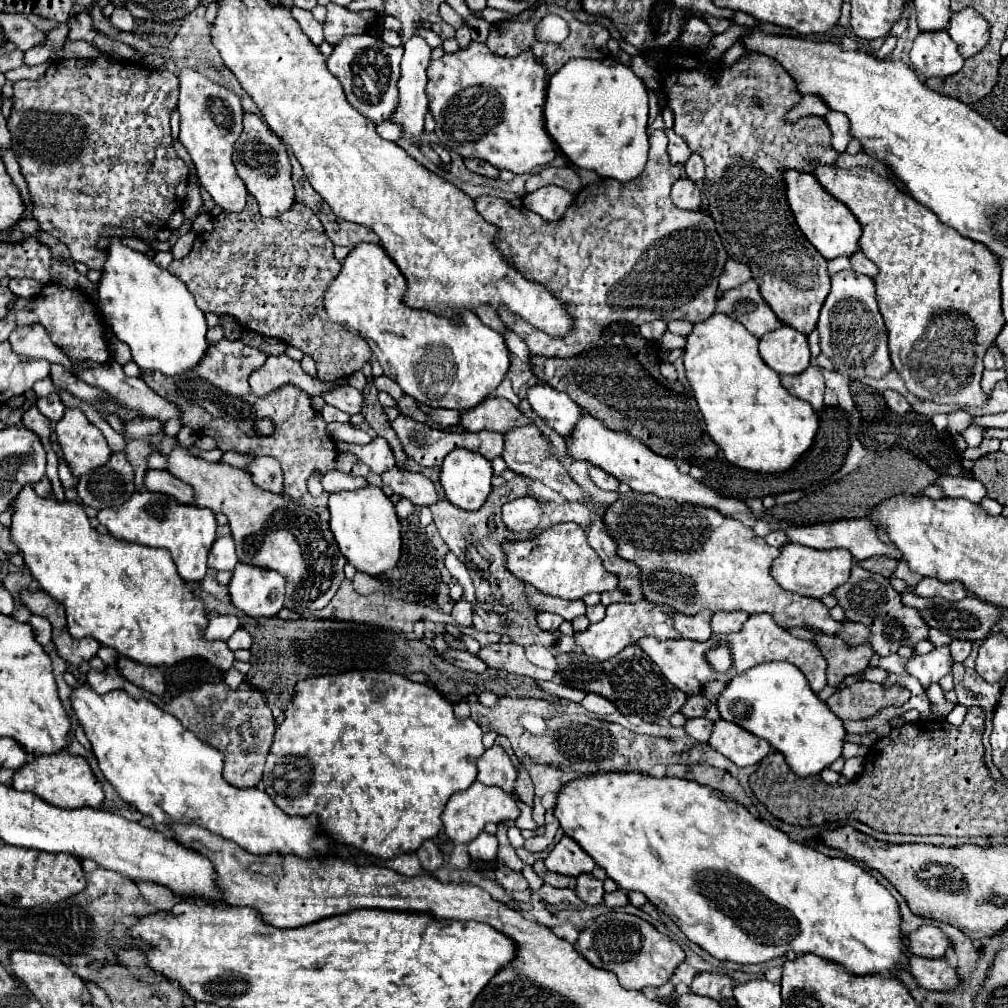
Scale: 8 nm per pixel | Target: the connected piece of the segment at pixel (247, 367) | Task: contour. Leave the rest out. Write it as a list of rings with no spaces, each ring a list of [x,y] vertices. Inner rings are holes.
[[[222,339],[210,345],[202,363],[182,375],[162,375],[156,371],[142,371],[140,379],[160,397],[174,403],[182,415],[184,425],[192,427],[198,435],[210,435],[218,441],[222,451],[238,451],[240,455],[272,455],[282,465],[284,493],[300,499],[306,493],[306,481],[314,473],[328,473],[336,469],[336,445],[326,433],[326,423],[320,413],[310,405],[308,393],[294,385],[284,385],[266,397],[256,397],[250,391],[248,377],[260,369],[266,355],[242,341]],[[252,415],[270,417],[276,423],[272,437],[252,437]]]

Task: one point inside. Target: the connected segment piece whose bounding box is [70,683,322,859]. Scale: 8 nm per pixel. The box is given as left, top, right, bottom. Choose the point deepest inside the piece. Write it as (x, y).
(157, 766)

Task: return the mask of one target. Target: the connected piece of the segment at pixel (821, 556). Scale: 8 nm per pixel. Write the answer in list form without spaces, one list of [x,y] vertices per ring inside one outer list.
[[[788,541],[782,549],[780,555],[776,557],[776,561],[772,563],[772,577],[776,579],[776,583],[782,585],[782,589],[798,593],[798,595],[806,595],[806,597],[824,597],[830,595],[836,587],[840,587],[842,583],[846,583],[846,579],[850,577],[850,569],[852,569],[852,555],[846,549],[832,549],[832,551],[818,551],[818,549],[810,549],[806,545],[796,545],[792,541]]]

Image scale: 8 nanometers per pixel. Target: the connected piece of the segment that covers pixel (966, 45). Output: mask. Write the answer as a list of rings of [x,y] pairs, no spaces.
[[[974,9],[952,13],[948,33],[966,59],[982,51],[982,47],[990,41],[990,25],[986,25],[986,19]]]

